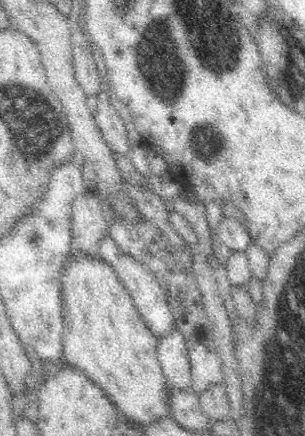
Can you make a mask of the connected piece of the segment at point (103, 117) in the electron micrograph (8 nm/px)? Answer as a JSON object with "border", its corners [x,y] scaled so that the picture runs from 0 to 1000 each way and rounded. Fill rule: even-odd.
{"border":[[[338,204],[318,218],[318,257],[308,271],[341,326],[364,344],[364,351],[397,360],[423,360],[433,344],[423,330],[423,307],[416,307],[413,280],[390,266],[384,252],[364,239],[367,218],[351,204]]]}

